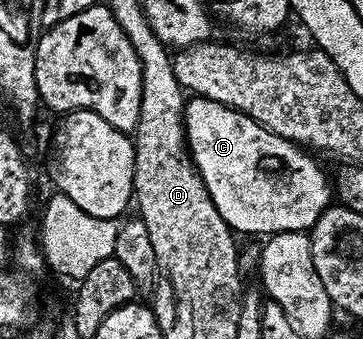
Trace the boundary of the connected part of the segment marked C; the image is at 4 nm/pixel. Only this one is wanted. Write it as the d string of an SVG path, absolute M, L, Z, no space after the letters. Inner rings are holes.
M190 97L185 103L183 121L187 127L187 142L191 147L195 165L205 179L205 187L209 190L215 208L219 208L219 216L223 216L230 230L238 235L261 234L260 236L292 230L312 231L313 225L331 202L330 183L329 186L325 183L325 174L317 167L312 153L306 152L298 143L272 134L254 118L240 114L237 110L210 98Z

